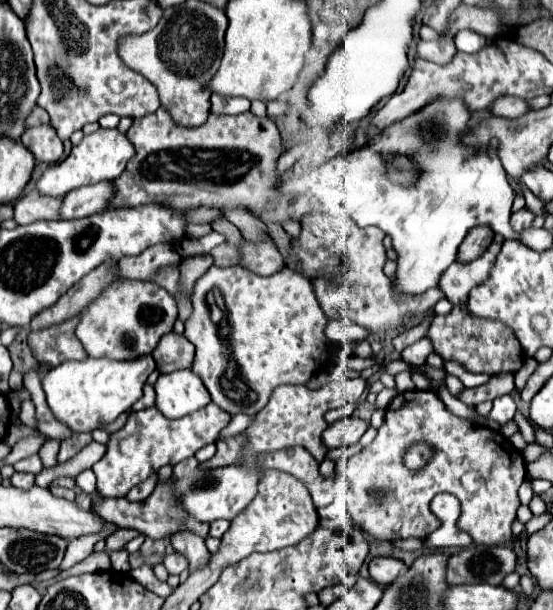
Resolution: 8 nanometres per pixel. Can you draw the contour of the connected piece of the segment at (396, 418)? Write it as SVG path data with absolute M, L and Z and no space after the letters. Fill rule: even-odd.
M406 391L398 393L390 407L386 409L384 423L376 435L376 439L364 447L358 455L348 459L350 471L348 481L350 489L356 495L358 507L352 507L354 523L370 533L374 539L382 541L396 541L396 539L408 539L408 537L426 537L432 531L440 527L440 519L430 511L428 503L436 493L452 493L462 503L462 515L458 519L458 529L472 535L474 543L482 545L504 545L512 539L512 521L516 519L516 509L520 507L518 499L518 487L526 479L526 465L522 459L522 453L516 451L516 447L504 439L498 431L492 431L488 427L472 425L460 417L454 417L446 405L440 401L440 397L434 391ZM426 441L434 447L434 455L430 461L416 471L410 471L404 467L404 455L406 449L414 443Z

